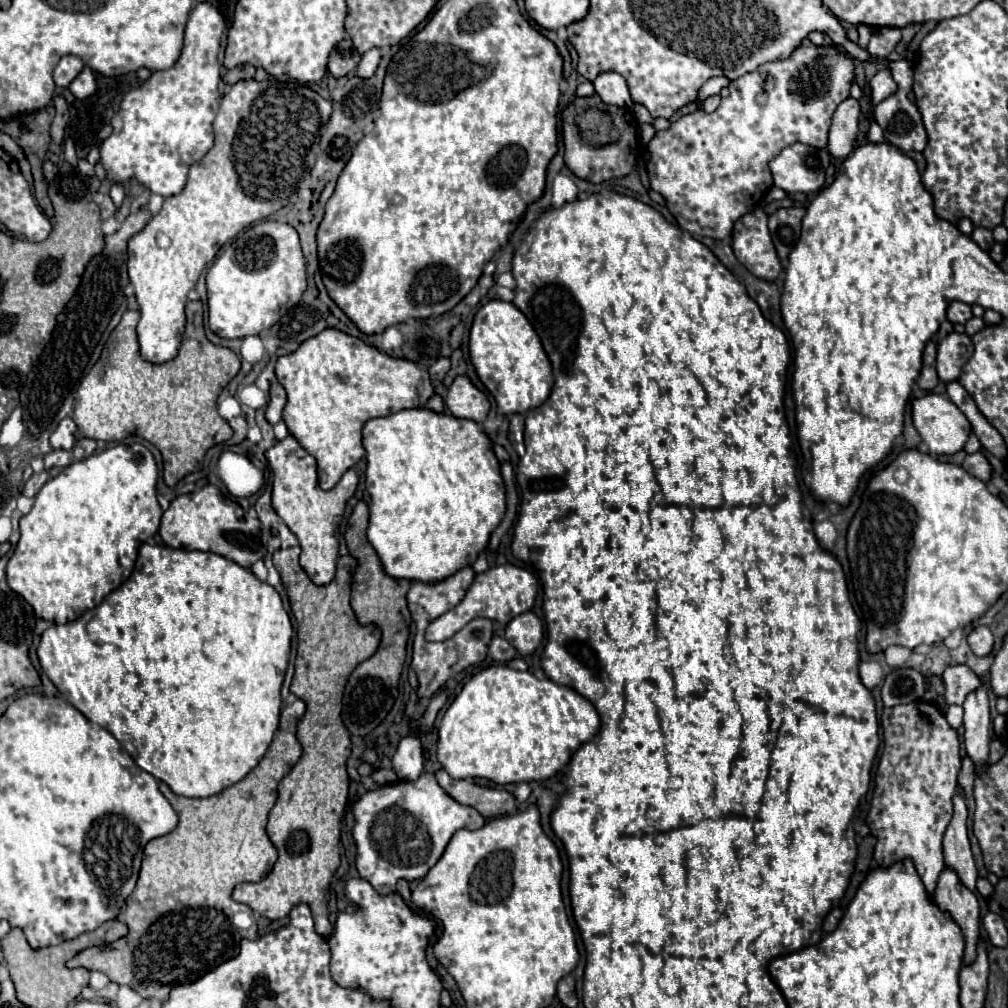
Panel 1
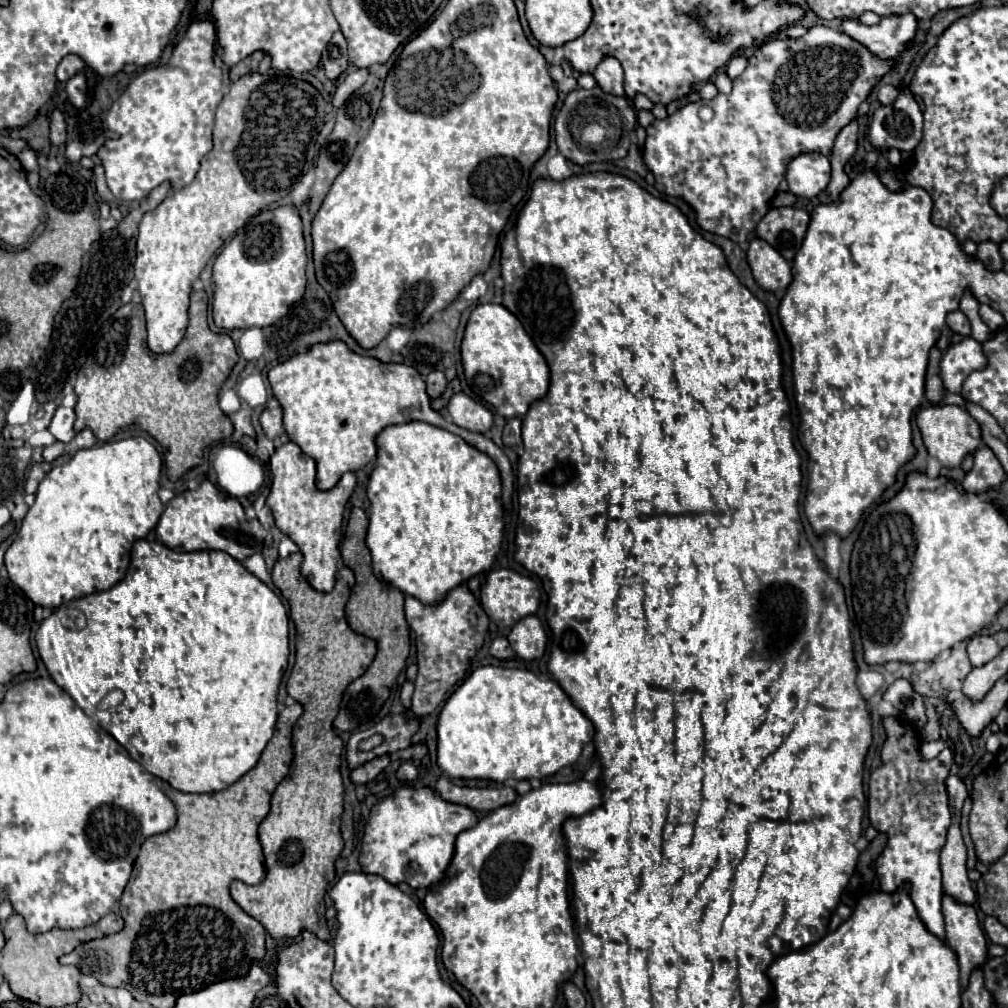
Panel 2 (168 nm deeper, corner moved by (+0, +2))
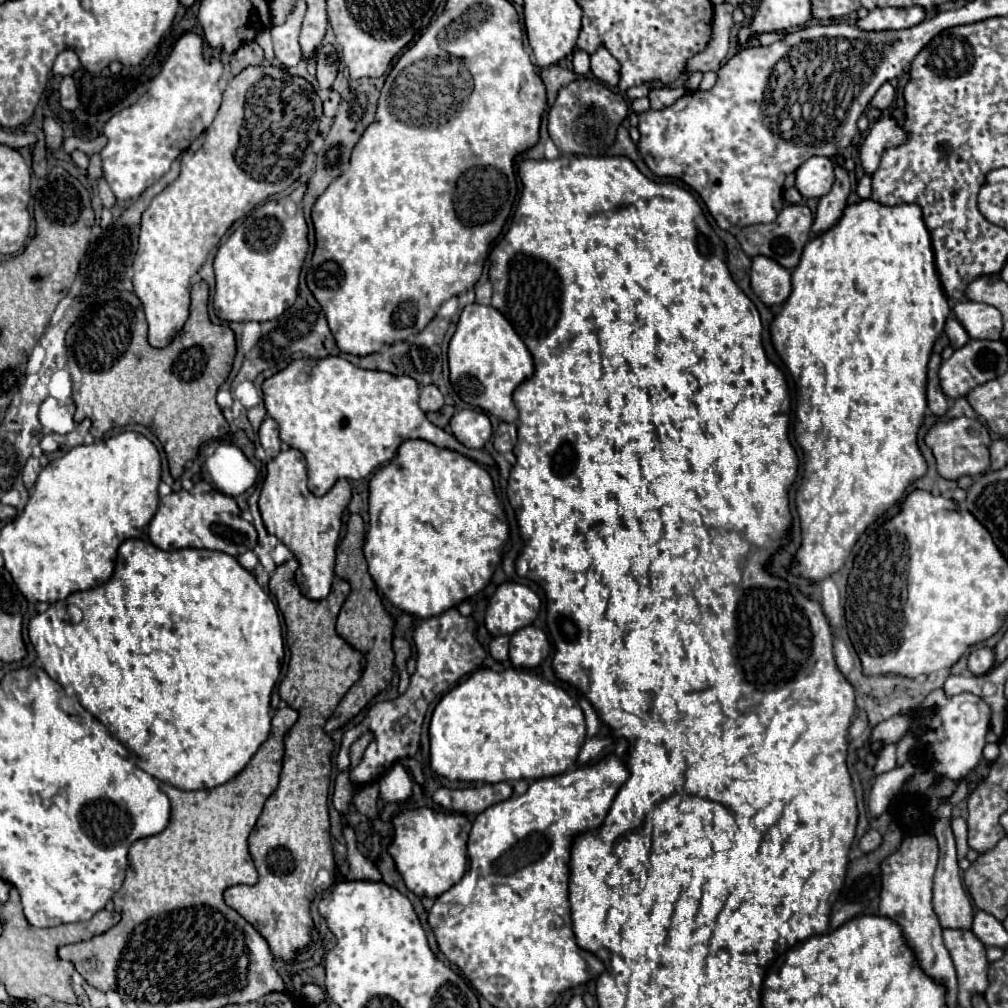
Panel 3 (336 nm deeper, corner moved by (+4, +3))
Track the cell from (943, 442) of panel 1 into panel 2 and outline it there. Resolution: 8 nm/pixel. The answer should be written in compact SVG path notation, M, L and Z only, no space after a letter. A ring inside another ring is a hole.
M930 406L918 412L918 428L922 432L924 446L930 456L934 456L946 468L958 468L966 454L974 454L982 444L982 434L978 422L960 406Z

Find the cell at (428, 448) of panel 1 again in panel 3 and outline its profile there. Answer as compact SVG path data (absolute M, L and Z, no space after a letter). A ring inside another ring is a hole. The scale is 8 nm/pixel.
M408 439L398 447L392 461L384 463L368 483L370 527L364 555L368 571L384 597L402 611L422 619L456 607L462 599L484 589L502 559L508 523L494 493L490 473L458 451L438 447L424 439Z

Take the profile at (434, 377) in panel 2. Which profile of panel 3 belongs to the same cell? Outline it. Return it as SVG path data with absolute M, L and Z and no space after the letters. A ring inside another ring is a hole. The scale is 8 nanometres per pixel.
M436 385L420 387L420 409L422 411L440 411L444 405L444 397Z

